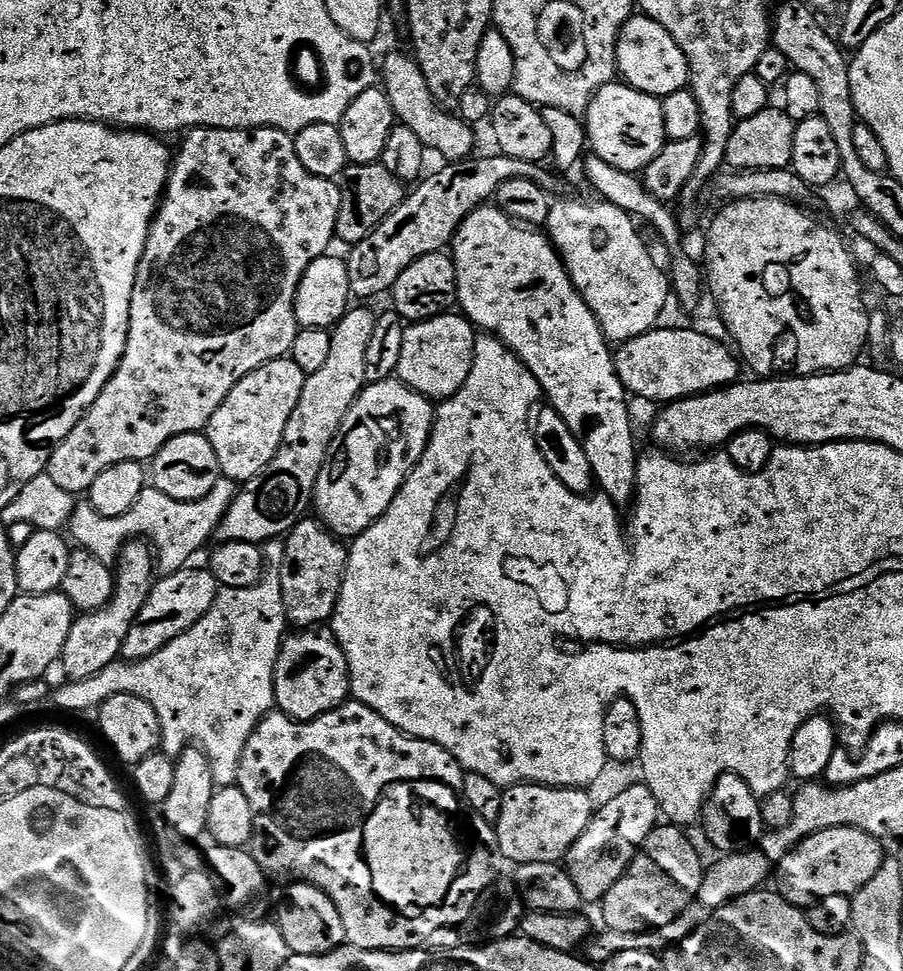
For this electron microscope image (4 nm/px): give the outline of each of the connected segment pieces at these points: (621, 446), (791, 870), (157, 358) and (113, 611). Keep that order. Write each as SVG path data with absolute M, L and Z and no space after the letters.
M481 206L468 213L460 221L451 241L450 255L453 264L456 265L456 298L458 308L467 319L471 320L477 329L491 334L512 351L520 361L528 367L530 374L540 384L540 391L546 397L547 403L554 411L559 414L566 422L566 426L580 440L580 445L586 450L586 458L592 467L592 475L599 491L603 495L612 499L613 504L623 506L631 505L636 495L636 461L638 451L636 452L636 436L632 433L632 416L628 413L629 393L626 391L624 383L618 378L616 373L616 362L614 359L613 349L609 341L604 339L604 331L600 328L600 323L594 318L594 314L584 299L580 297L580 291L572 284L572 279L568 277L568 272L564 268L564 262L560 258L559 252L556 251L556 245L543 231L533 230L528 226L521 226L512 216L509 215L503 207L488 208L492 206Z
M831 828L800 841L780 859L778 891L785 900L805 910L831 896L853 897L884 865L886 853L879 839L857 828Z
M194 128L180 144L180 153L175 153L168 173L168 186L164 189L156 218L146 242L144 257L136 275L136 289L130 304L130 326L128 341L124 347L124 357L120 366L100 392L100 396L76 424L70 435L55 445L55 452L49 457L48 466L54 471L55 480L63 490L73 494L89 491L98 474L112 465L123 461L151 461L158 450L186 432L204 432L209 418L222 406L225 397L246 374L258 370L272 360L285 359L291 353L298 335L296 322L296 291L304 272L312 261L329 251L336 236L336 220L340 217L340 203L344 200L341 185L336 180L318 178L298 162L296 141L289 133L279 128L254 128L237 130L235 128Z
M125 543L119 551L119 557L114 564L112 601L105 608L81 615L72 621L62 665L64 664L65 674L73 681L95 676L100 669L107 668L121 655L124 639L136 624L140 611L148 600L154 585L154 552L147 543L138 543L140 544Z

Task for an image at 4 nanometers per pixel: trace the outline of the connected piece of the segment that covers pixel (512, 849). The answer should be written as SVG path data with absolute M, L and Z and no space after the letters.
M514 784L504 792L502 814L498 814L496 823L496 846L501 857L513 860L516 866L522 864L560 864L569 850L578 842L586 826L592 821L594 803L589 793L582 788L550 788L547 784Z

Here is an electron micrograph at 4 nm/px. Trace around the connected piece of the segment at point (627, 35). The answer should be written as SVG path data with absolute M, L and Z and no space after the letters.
M643 14L629 16L620 29L620 36L616 39L616 66L628 87L657 98L683 92L690 84L686 56L682 54L678 42L670 38L668 31L657 20Z

